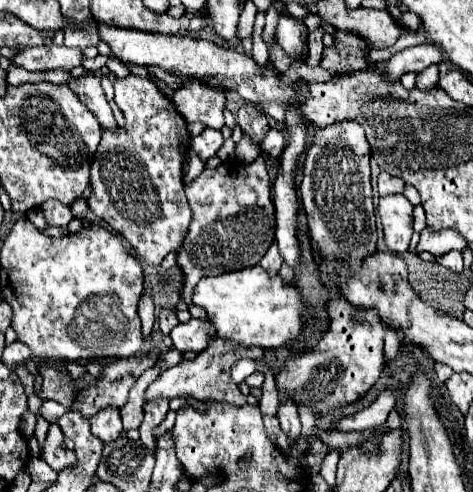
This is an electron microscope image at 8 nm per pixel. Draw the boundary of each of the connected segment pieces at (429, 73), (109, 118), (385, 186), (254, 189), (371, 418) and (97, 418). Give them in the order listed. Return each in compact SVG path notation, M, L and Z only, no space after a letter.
M430 65L418 73L416 77L418 89L432 89L436 85L438 85L438 65Z
M86 75L80 79L70 79L68 83L72 87L74 93L78 93L78 97L82 99L82 103L94 113L94 117L100 121L104 131L116 131L118 123L112 115L112 109L104 97L104 91L100 87L100 79L96 79L94 75Z
M384 171L378 175L378 191L380 191L380 195L402 193L402 189L404 189L404 181L400 181L398 177L388 175L388 173L384 173Z
M256 157L248 165L220 163L216 169L204 169L192 183L186 185L186 197L194 213L188 235L178 249L178 265L186 275L182 299L194 311L196 319L206 319L200 307L194 307L188 297L200 277L212 273L228 273L256 265L268 247L274 243L276 213L272 187L264 157Z
M382 391L382 395L368 409L342 417L334 429L336 431L366 431L370 427L378 427L386 423L386 417L394 409L394 403L396 401L392 399L392 391Z
M108 407L108 409L98 411L90 419L90 425L92 425L92 433L96 433L96 437L100 437L104 443L116 441L120 437L120 429L122 429L120 409Z

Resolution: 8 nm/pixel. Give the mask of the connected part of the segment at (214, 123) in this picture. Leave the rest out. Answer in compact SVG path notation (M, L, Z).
M188 79L172 97L180 115L188 121L200 121L206 127L222 129L224 127L224 109L226 109L226 91L220 87L208 85L204 79Z

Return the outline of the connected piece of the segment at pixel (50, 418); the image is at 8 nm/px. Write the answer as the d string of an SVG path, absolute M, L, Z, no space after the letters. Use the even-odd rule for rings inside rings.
M44 401L44 405L40 407L40 415L42 415L48 423L56 423L64 413L66 413L66 409L64 409L64 405L60 405L58 401Z

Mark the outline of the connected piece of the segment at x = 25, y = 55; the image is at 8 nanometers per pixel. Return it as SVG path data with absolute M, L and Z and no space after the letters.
M42 45L42 47L28 47L18 49L18 55L12 59L14 65L26 71L50 71L62 69L72 71L74 67L82 65L84 55L80 49L70 49L66 45Z

